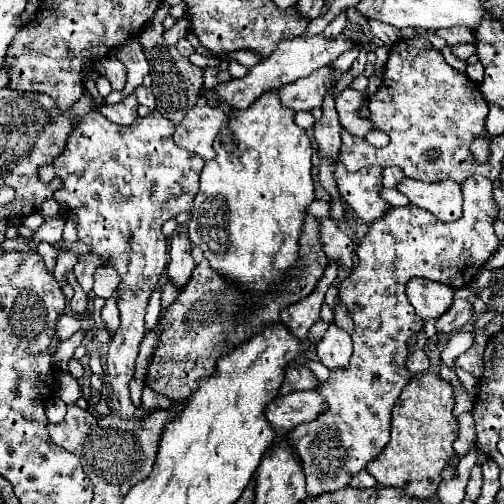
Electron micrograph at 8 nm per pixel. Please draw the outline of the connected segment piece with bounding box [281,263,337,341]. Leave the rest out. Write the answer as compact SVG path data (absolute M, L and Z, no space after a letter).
M329 263L329 269L325 269L325 271L327 273L317 283L317 289L309 297L305 297L305 301L293 303L293 305L289 305L289 307L285 307L281 311L281 323L299 341L307 341L311 325L315 321L319 321L319 313L321 313L321 305L323 305L323 299L325 299L325 291L329 289L333 279L337 277L337 265Z

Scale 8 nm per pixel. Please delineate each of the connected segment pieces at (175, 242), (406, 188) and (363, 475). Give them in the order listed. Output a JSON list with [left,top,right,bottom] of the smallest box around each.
[[167,231,195,285],[397,177,461,221],[351,471,377,489]]

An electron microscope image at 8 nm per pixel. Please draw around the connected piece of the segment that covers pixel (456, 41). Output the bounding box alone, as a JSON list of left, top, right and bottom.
[437,27,475,45]

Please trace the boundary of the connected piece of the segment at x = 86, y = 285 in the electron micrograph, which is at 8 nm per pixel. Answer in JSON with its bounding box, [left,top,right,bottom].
[73,253,103,293]

